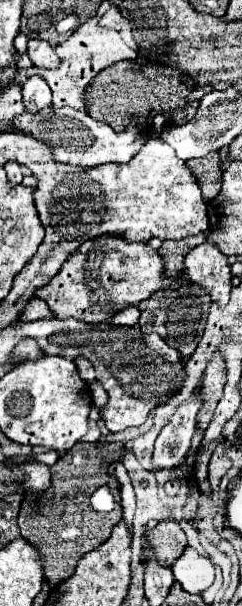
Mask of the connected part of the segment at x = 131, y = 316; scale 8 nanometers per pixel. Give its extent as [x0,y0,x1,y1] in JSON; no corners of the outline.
[110,305,140,325]

